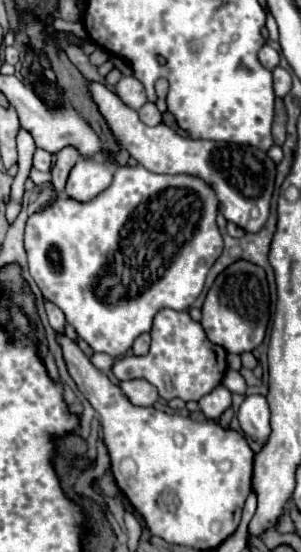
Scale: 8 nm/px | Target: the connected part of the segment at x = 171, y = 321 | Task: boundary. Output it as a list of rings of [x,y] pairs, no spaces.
[[[173,309],[159,311],[153,321],[151,337],[153,341],[147,355],[127,355],[123,359],[117,359],[117,363],[113,365],[113,373],[119,381],[143,377],[159,389],[159,395],[163,399],[179,397],[183,401],[199,401],[221,383],[227,369],[227,353],[223,347],[207,339],[201,323],[195,323],[189,313],[179,313]]]

